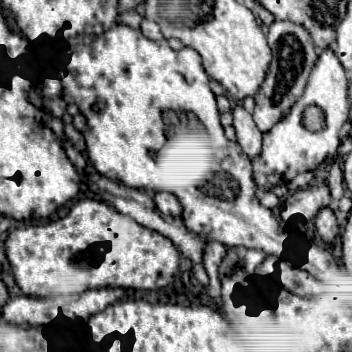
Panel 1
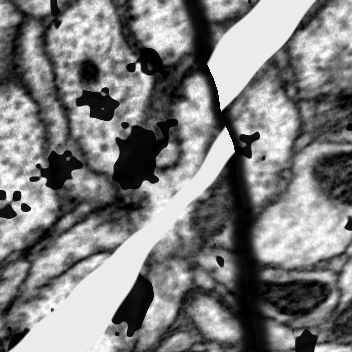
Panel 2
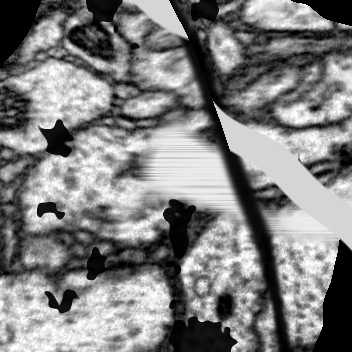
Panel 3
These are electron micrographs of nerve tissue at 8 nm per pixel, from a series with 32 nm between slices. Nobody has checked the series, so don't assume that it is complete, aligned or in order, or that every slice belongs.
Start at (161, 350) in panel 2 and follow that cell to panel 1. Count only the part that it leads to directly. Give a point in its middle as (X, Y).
(327, 226)

